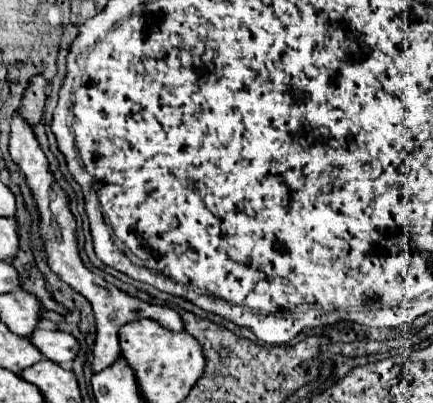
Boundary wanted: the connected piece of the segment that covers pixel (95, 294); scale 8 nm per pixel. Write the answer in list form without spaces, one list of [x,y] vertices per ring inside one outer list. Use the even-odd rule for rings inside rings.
[[[84,267],[84,275],[64,275],[64,281],[76,289],[78,293],[82,293],[94,309],[94,317],[96,317],[96,325],[98,325],[98,333],[96,333],[96,343],[94,343],[94,361],[92,361],[92,371],[102,371],[108,365],[112,365],[116,361],[116,357],[120,355],[120,339],[118,339],[118,331],[122,325],[130,323],[130,321],[138,321],[138,319],[156,319],[160,325],[168,327],[170,331],[182,331],[184,329],[184,321],[180,317],[178,311],[170,309],[170,307],[162,307],[162,305],[154,305],[154,303],[146,303],[138,297],[132,297],[124,291],[120,291],[118,287],[106,283],[100,275],[92,273],[88,267]]]

